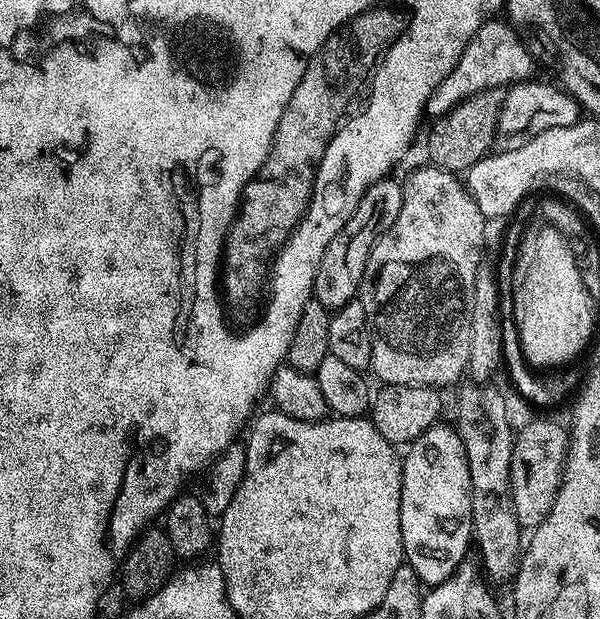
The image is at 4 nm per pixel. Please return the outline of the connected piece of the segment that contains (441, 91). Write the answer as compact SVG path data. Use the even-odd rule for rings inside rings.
M492 18L481 25L461 54L457 66L441 81L429 98L427 112L438 118L462 100L468 100L474 92L483 92L487 88L503 88L526 81L532 75L531 52L523 45L522 39L524 40L524 37L510 23L502 24L499 18Z

